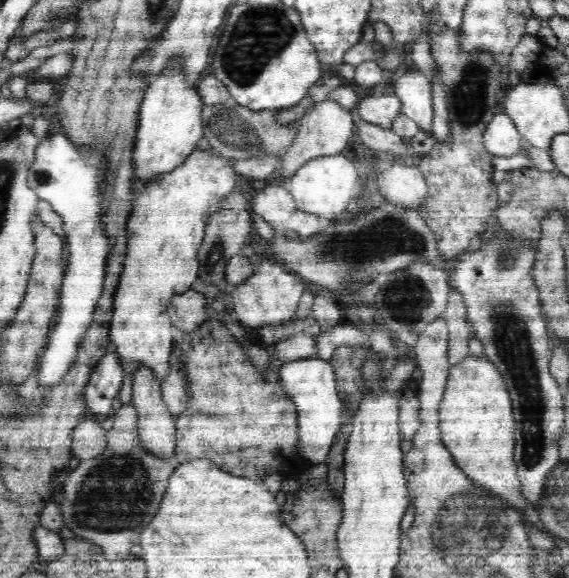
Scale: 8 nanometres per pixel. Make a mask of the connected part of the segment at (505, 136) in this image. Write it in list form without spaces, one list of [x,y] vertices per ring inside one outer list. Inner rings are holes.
[[[501,106],[483,135],[484,147],[494,156],[515,156],[524,145],[521,133]]]

